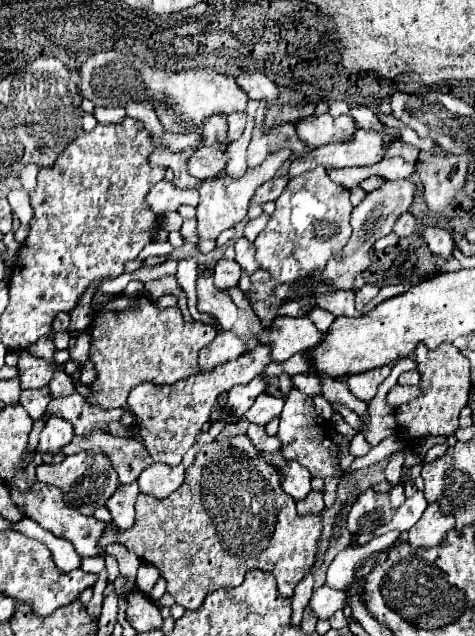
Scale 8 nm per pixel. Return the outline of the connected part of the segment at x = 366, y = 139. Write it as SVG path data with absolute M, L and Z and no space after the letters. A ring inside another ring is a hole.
M358 129L354 141L348 143L330 143L318 149L312 149L310 153L302 157L294 157L286 177L298 177L304 171L312 171L320 165L334 167L334 169L346 169L346 167L366 167L374 165L384 157L382 153L382 137L374 131Z

